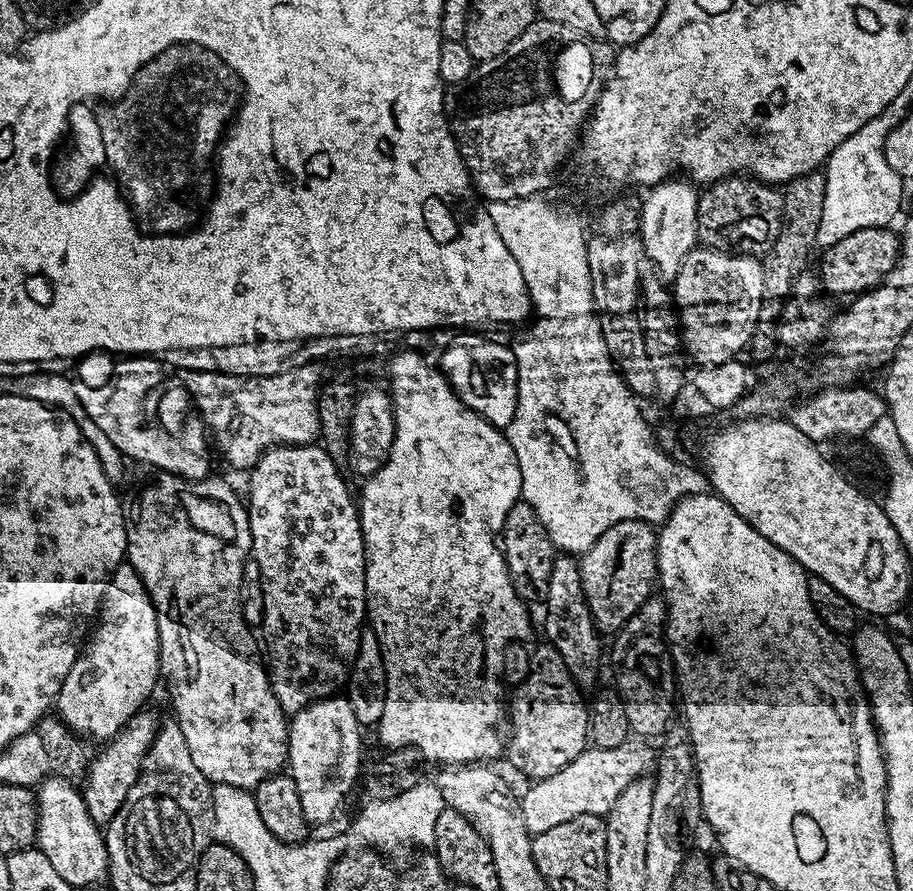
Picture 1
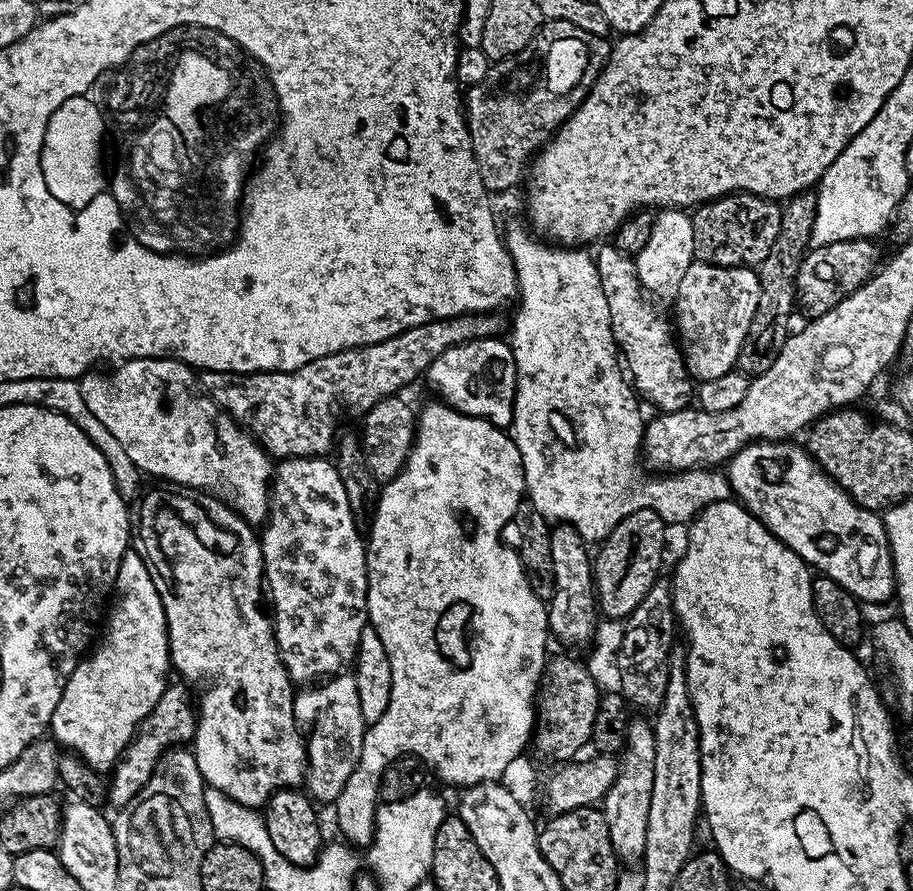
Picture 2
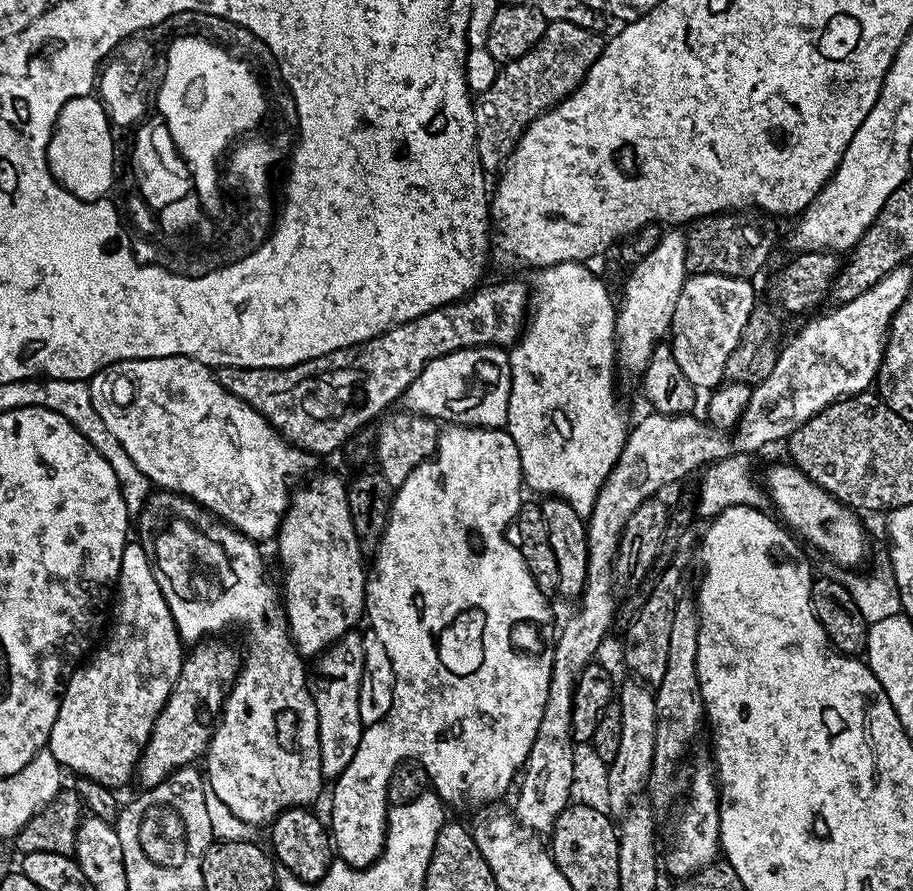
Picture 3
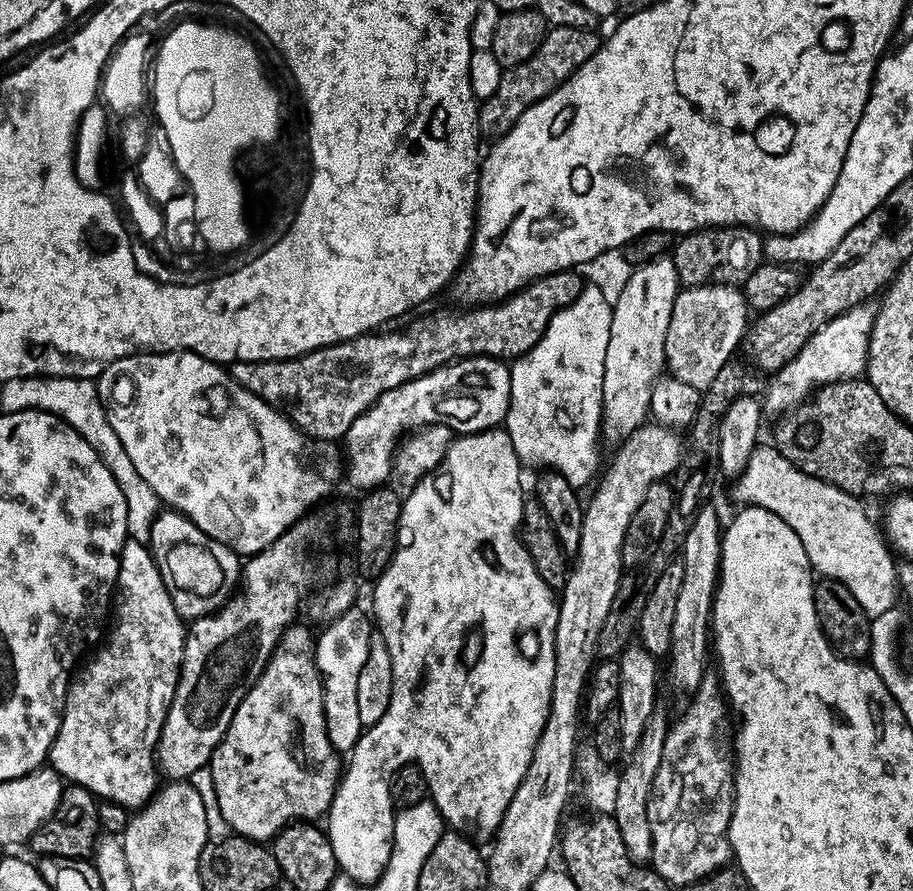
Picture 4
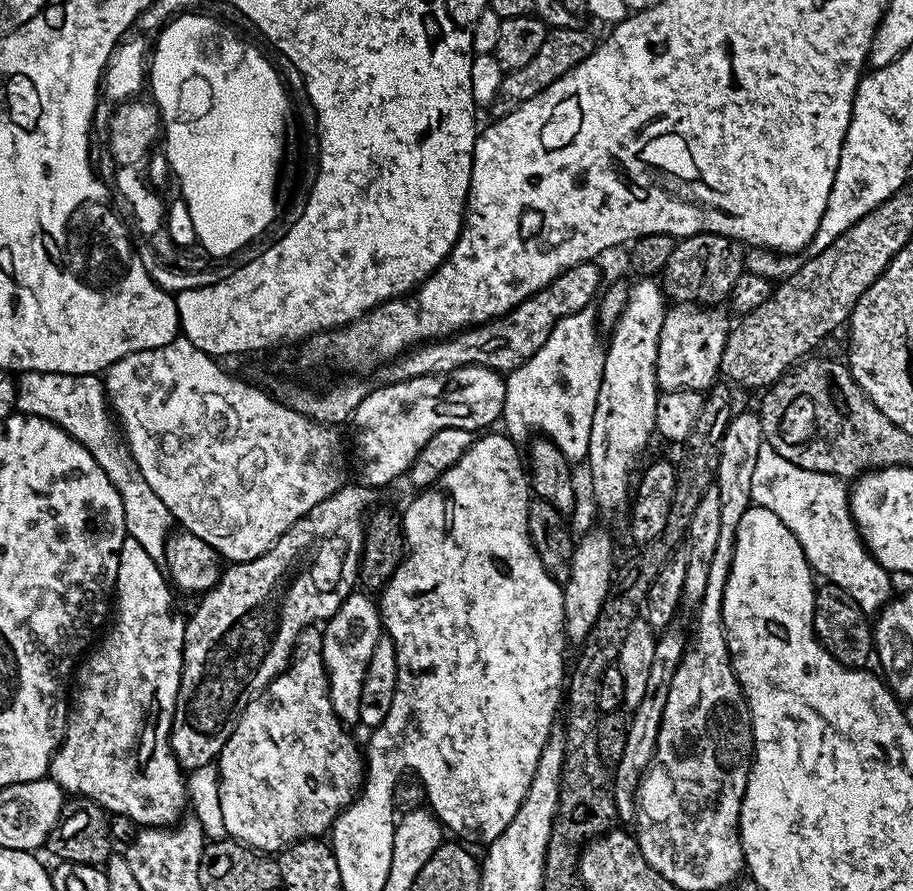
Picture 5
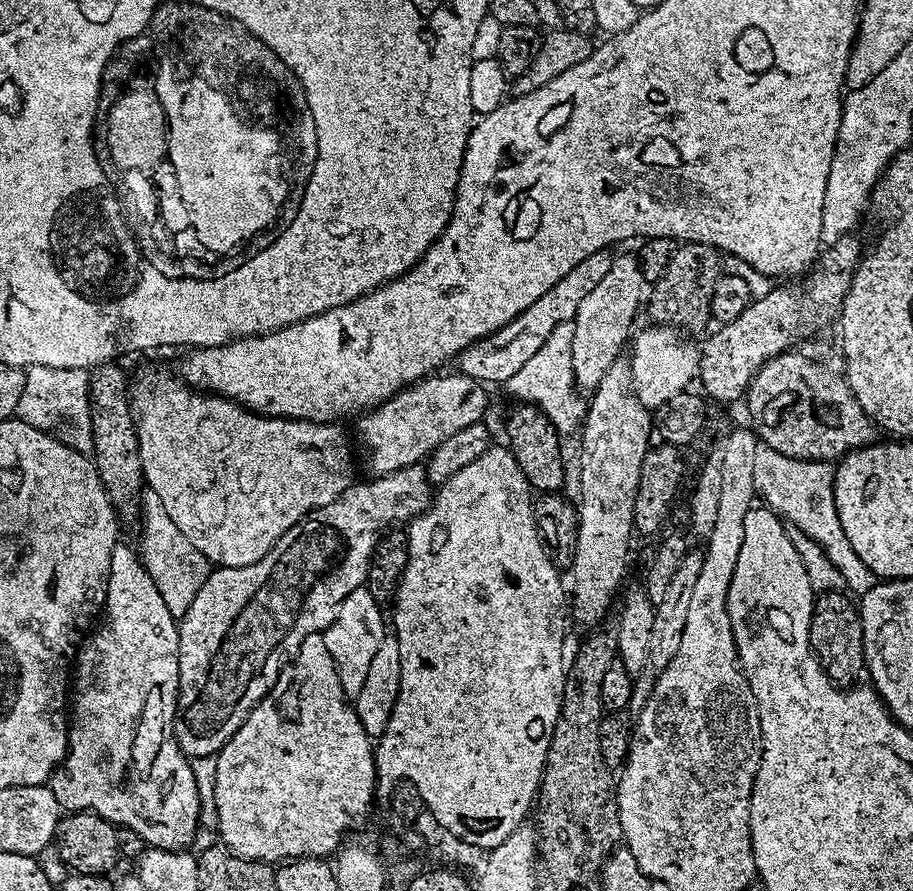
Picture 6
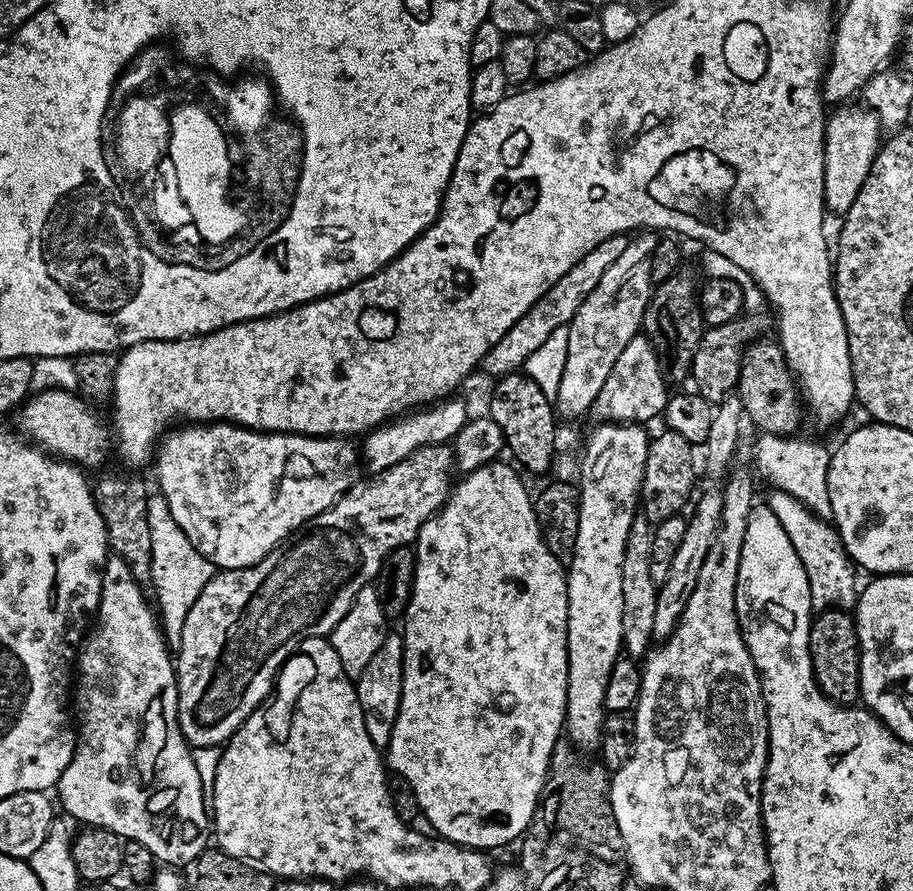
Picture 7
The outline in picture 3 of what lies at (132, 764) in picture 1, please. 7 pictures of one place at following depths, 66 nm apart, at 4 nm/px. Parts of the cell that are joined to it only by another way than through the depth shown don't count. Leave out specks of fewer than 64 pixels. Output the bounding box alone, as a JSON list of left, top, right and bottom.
[135,638,241,789]

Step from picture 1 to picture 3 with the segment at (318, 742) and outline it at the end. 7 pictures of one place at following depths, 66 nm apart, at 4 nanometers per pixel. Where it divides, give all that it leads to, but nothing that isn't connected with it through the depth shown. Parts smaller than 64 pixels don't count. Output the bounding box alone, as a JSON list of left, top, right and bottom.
[316,631,365,778]

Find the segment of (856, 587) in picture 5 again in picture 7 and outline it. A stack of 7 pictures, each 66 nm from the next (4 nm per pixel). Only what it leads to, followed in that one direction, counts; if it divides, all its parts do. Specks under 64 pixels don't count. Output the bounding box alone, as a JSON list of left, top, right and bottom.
[756,432,831,517]

